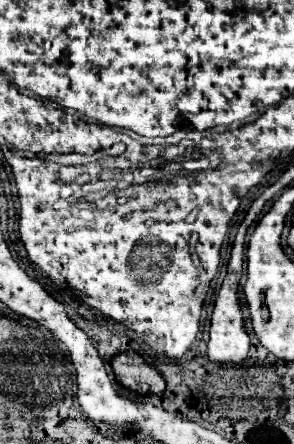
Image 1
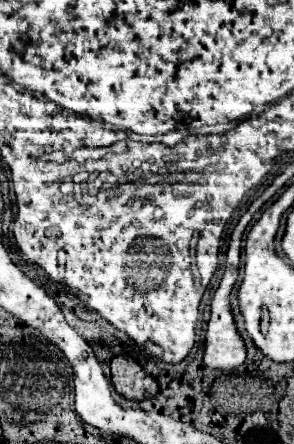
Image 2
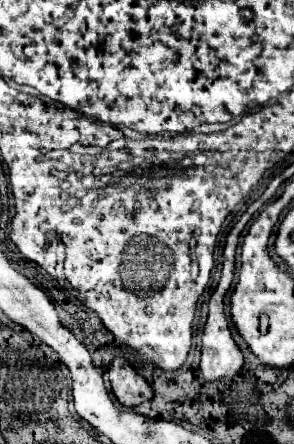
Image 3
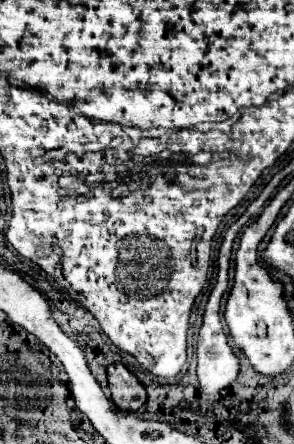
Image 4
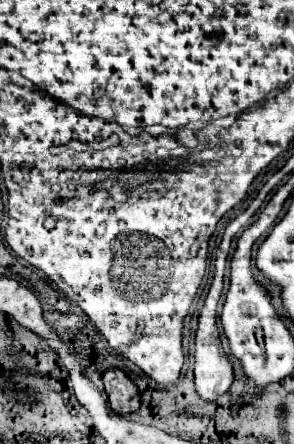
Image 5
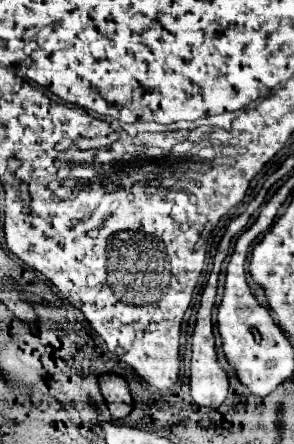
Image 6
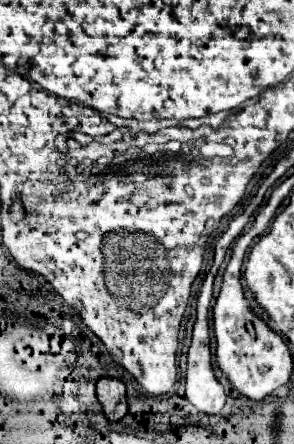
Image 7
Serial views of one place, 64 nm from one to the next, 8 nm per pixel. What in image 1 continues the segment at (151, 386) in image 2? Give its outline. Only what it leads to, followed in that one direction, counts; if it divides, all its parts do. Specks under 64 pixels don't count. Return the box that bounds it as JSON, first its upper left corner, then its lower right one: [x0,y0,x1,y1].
[112,352,166,394]

